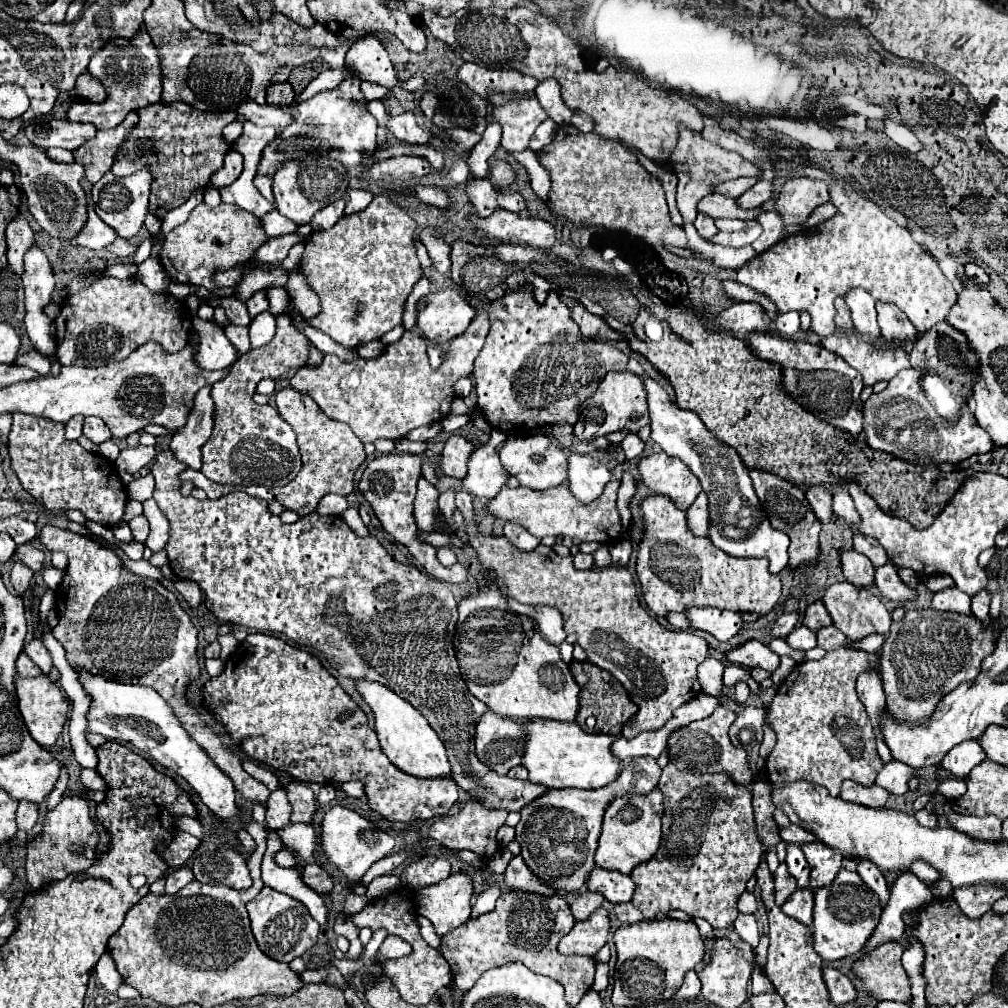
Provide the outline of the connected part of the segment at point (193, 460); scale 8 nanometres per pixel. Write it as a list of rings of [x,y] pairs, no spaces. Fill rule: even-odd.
[[[210,387],[198,391],[194,399],[194,411],[188,417],[188,423],[178,429],[170,441],[170,449],[174,451],[176,459],[186,463],[188,467],[200,471],[202,467],[202,445],[208,441],[212,427],[214,427],[214,403],[210,397]]]

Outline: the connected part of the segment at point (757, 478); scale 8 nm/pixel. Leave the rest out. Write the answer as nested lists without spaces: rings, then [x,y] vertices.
[[[752,469],[750,471],[750,477],[754,481],[754,489],[756,489],[756,495],[772,523],[774,529],[780,529],[780,531],[786,531],[786,535],[790,537],[790,569],[796,569],[800,567],[802,563],[814,559],[818,555],[818,533],[820,533],[820,521],[816,519],[804,491],[800,487],[796,487],[794,483],[774,475],[774,473],[766,473],[766,471],[760,471],[760,469]]]

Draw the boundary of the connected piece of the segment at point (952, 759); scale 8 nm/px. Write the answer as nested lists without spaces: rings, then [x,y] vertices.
[[[966,741],[966,743],[960,743],[958,747],[954,747],[954,751],[950,751],[950,755],[946,755],[946,759],[942,759],[940,765],[944,769],[948,769],[954,777],[966,779],[970,775],[970,771],[984,759],[986,759],[986,753],[980,747],[980,743]]]

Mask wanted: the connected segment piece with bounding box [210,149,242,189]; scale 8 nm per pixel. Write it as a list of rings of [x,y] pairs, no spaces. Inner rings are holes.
[[[228,151],[226,157],[224,157],[224,165],[214,171],[212,179],[210,179],[210,185],[216,187],[216,189],[222,189],[222,187],[228,187],[232,185],[242,173],[242,155],[238,151]]]

